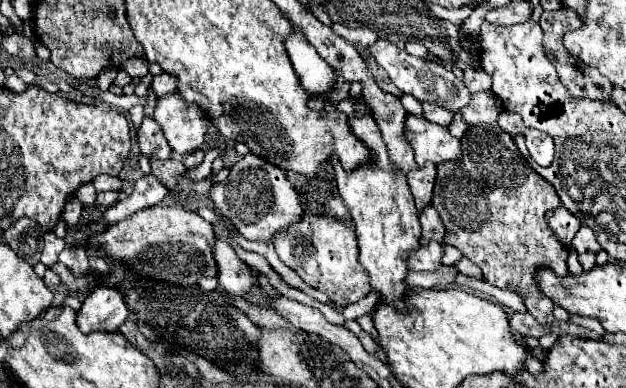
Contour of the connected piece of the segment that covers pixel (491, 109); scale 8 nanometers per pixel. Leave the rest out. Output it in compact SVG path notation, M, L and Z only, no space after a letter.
M491 91L472 94L469 105L465 109L461 109L463 119L471 125L495 123L497 115L501 111L503 111L503 105L499 103L499 99Z

